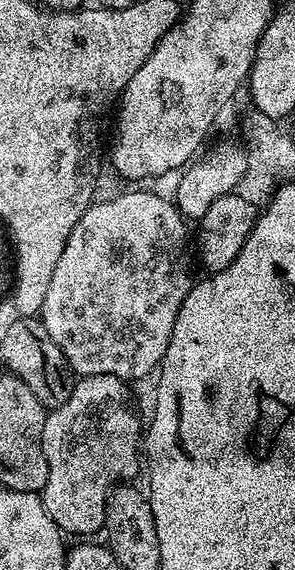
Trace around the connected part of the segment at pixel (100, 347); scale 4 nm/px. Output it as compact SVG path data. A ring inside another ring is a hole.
M118 193L107 201L95 200L80 215L76 227L72 227L72 235L68 235L68 243L64 243L64 251L56 263L56 271L52 271L52 283L48 283L48 295L44 295L40 320L48 335L52 335L52 343L64 351L64 359L68 359L70 368L78 377L91 377L92 375L116 375L121 381L135 383L141 377L146 377L161 366L164 355L168 351L168 343L172 335L172 327L176 323L176 315L180 315L180 307L196 284L194 265L196 257L192 252L192 237L186 234L187 218L182 216L177 204L158 193Z

